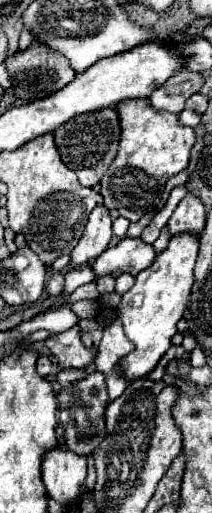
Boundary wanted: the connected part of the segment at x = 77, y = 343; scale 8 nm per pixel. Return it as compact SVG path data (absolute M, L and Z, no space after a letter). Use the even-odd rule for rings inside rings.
M79 327L49 337L45 345L57 357L59 369L83 369L89 367L97 357L97 349L87 349L83 345Z

